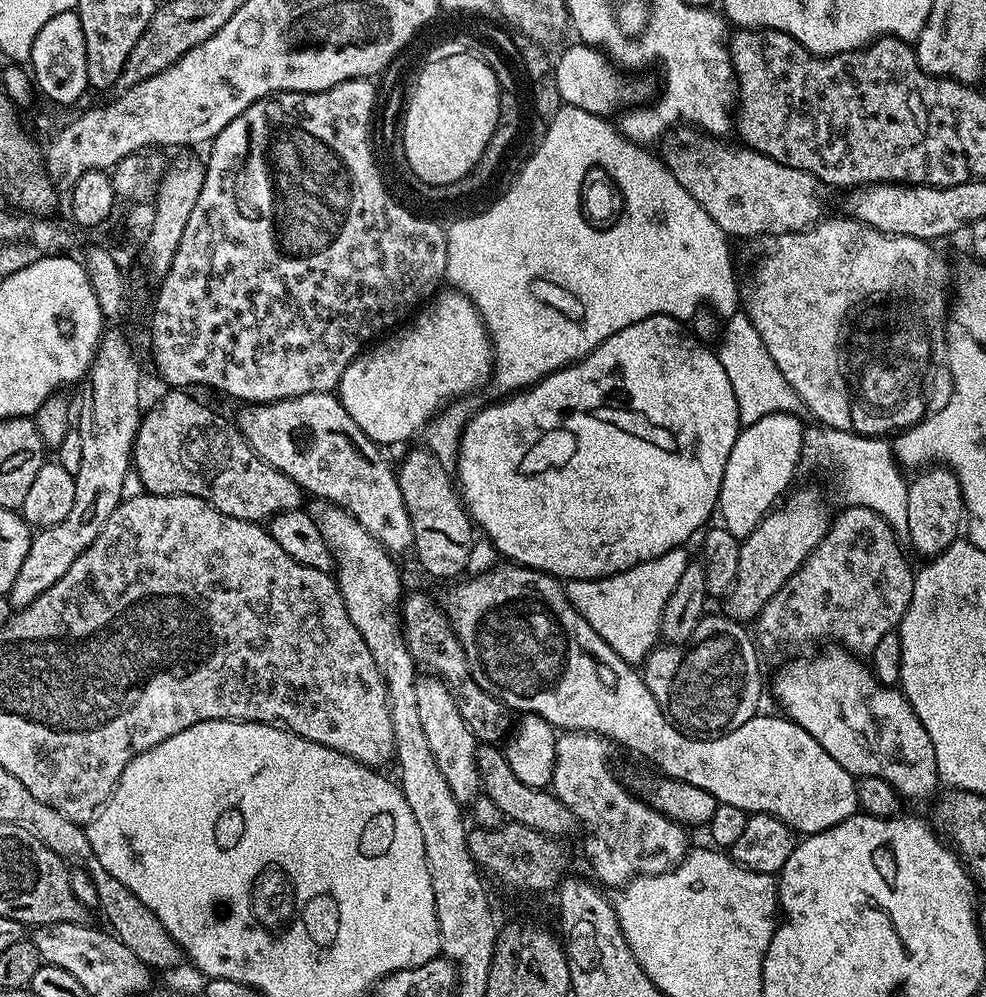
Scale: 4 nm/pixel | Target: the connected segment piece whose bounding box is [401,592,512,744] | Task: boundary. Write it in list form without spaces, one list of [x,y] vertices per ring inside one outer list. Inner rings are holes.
[[[416,592],[407,595],[401,607],[401,625],[404,630],[404,641],[408,653],[415,659],[417,665],[427,673],[435,674],[444,681],[454,698],[462,720],[477,738],[479,743],[501,743],[512,728],[511,709],[505,707],[500,700],[486,694],[470,674],[469,663],[466,662],[465,651],[458,642],[452,622],[447,613],[432,603],[431,598]]]

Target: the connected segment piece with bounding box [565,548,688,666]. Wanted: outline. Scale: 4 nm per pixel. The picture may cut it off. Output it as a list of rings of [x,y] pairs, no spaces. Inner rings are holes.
[[[680,548],[667,551],[657,559],[601,580],[569,580],[565,583],[571,604],[628,664],[643,663],[659,641],[662,609],[688,563],[683,552]]]

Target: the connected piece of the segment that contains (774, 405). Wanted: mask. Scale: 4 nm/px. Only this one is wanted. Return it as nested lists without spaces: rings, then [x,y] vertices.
[[[737,310],[725,319],[720,334],[720,346],[716,348],[722,368],[730,380],[741,425],[750,425],[774,413],[795,414],[803,411],[803,404],[794,388],[784,379],[781,370],[775,365],[766,350],[758,330],[754,329],[745,311]]]

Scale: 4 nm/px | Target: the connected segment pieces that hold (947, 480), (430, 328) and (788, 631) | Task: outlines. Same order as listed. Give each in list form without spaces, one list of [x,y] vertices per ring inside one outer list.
[[[928,466],[913,476],[916,477],[911,477],[908,486],[906,514],[902,520],[908,523],[908,536],[913,546],[925,558],[931,558],[953,547],[961,535],[966,520],[964,495],[954,473],[943,466]]]
[[[447,291],[433,295],[407,323],[365,348],[359,356],[354,357],[350,366],[346,366],[342,374],[338,385],[342,406],[346,414],[350,414],[350,418],[354,418],[357,426],[378,446],[400,444],[410,439],[416,431],[417,435],[449,402],[459,401],[467,392],[493,379],[492,337],[488,335],[480,313],[461,292]]]
[[[848,506],[840,511],[844,512],[838,513],[837,516],[835,513],[834,519],[829,523],[828,532],[822,538],[819,546],[808,555],[806,562],[786,582],[786,586],[782,586],[782,590],[778,590],[778,594],[774,594],[774,598],[770,598],[770,602],[766,602],[766,606],[762,609],[759,616],[756,617],[754,621],[754,636],[761,649],[780,648],[783,644],[812,644],[815,640],[828,640],[824,642],[831,642],[833,645],[841,648],[847,648],[853,654],[871,654],[875,646],[886,634],[899,629],[900,620],[907,614],[910,598],[914,594],[914,568],[908,565],[908,560],[904,557],[904,552],[900,549],[899,542],[896,541],[896,532],[888,525],[891,523],[885,517],[879,516],[878,513],[869,508]]]

